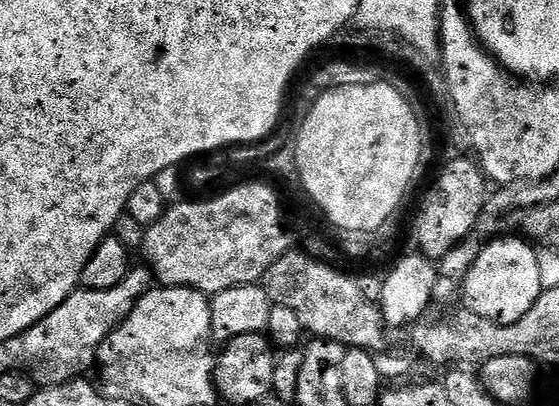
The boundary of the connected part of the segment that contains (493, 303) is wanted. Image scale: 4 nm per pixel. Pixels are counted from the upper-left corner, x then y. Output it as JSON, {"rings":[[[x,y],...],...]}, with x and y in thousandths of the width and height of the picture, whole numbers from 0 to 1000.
{"rings":[[[934,581],[907,584],[902,594],[866,601],[852,645],[837,663],[825,700],[826,749],[839,766],[891,800],[925,796],[971,724],[968,667],[961,660],[961,613]]]}

